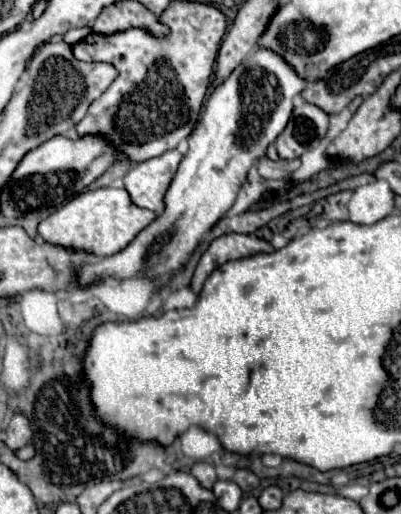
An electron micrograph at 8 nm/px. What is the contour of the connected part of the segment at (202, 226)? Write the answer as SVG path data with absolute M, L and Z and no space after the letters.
M259 48L247 54L243 62L231 72L231 76L219 88L215 88L215 92L209 96L205 110L201 114L201 120L189 136L189 152L183 156L183 162L167 190L163 214L157 216L147 228L143 228L135 236L135 240L129 246L125 246L121 252L83 264L79 282L91 284L99 278L123 280L123 278L131 278L139 274L159 276L159 274L177 272L179 268L183 268L183 264L193 254L197 242L203 238L203 234L207 234L211 226L233 206L237 192L247 182L247 172L253 166L253 162L263 158L267 154L267 146L273 144L275 138L285 130L293 112L293 100L297 94L305 90L305 84L307 82L301 80L293 72L293 68L275 52Z

